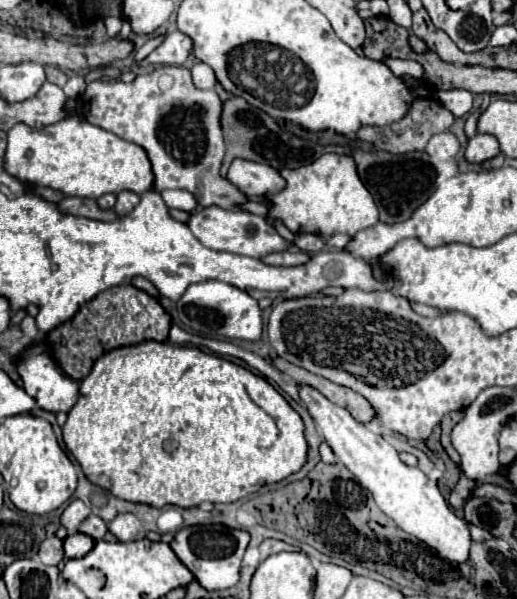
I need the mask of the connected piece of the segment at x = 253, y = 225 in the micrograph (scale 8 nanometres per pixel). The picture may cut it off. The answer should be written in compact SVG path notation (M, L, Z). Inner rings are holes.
M208 206L208 208L200 208L200 210L192 212L192 216L188 220L188 228L192 230L192 234L206 248L220 250L220 252L242 254L242 256L252 256L252 258L260 258L260 256L266 256L270 252L286 250L290 246L288 242L284 242L280 238L280 234L276 232L276 228L272 228L270 224L266 224L264 218L254 216L250 212L224 210L220 206Z

